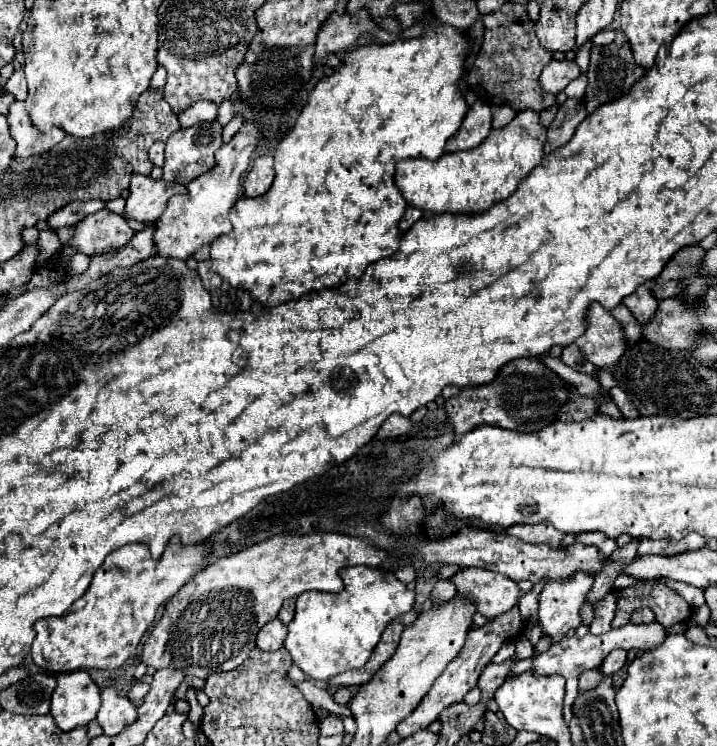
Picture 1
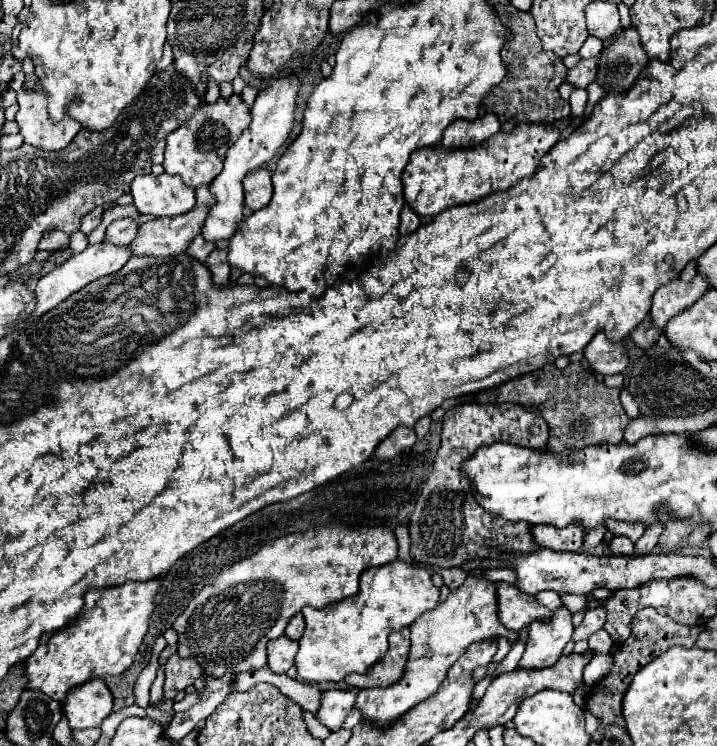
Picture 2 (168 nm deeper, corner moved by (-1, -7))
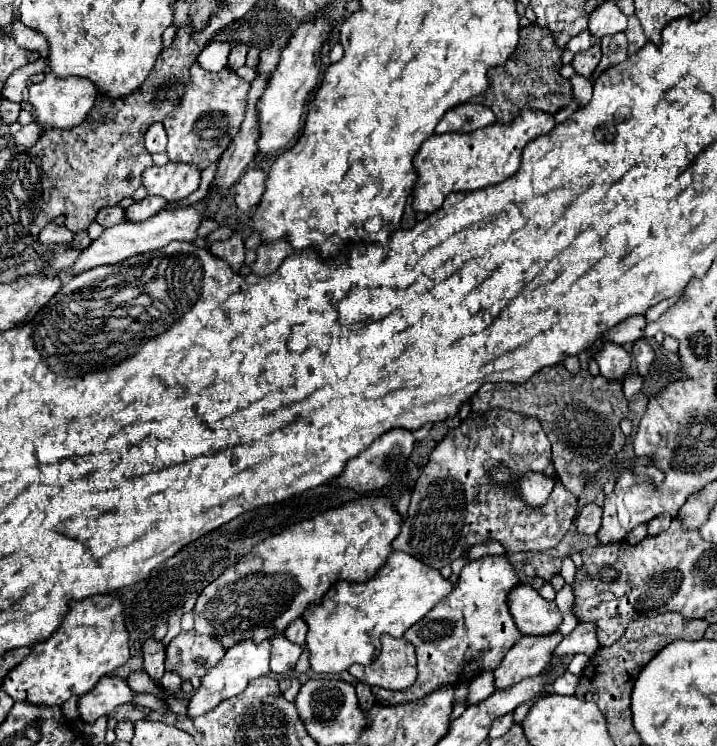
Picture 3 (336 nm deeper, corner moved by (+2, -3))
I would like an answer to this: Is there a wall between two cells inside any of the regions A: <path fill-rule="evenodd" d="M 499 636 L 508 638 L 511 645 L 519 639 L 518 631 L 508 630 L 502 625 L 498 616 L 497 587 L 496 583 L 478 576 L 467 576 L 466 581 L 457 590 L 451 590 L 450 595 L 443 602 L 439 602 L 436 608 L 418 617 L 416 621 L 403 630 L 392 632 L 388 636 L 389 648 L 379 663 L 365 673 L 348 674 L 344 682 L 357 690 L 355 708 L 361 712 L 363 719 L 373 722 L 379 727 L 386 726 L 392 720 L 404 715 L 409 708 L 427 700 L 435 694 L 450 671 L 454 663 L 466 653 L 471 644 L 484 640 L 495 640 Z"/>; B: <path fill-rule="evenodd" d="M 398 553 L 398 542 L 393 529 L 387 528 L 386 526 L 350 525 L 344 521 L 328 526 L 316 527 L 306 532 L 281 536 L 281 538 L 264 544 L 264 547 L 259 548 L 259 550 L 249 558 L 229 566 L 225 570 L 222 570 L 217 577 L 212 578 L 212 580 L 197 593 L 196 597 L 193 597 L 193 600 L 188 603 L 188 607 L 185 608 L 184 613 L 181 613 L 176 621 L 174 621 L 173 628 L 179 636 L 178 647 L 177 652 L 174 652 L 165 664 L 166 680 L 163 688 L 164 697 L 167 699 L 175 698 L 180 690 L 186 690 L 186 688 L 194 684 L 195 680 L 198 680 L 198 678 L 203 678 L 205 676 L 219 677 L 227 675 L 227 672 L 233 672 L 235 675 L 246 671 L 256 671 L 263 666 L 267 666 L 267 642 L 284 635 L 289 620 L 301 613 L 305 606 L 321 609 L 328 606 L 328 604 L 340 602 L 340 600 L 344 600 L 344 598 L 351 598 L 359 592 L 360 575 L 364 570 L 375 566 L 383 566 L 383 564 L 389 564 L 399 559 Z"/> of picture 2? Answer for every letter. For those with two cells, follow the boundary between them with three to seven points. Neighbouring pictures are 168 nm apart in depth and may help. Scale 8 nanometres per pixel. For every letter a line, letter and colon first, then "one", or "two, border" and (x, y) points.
A: two, border (409, 628), (409, 652), (401, 676), (394, 683), (385, 687), (359, 688), (357, 690)
B: two, border (176, 654), (194, 658), (203, 668), (203, 676)

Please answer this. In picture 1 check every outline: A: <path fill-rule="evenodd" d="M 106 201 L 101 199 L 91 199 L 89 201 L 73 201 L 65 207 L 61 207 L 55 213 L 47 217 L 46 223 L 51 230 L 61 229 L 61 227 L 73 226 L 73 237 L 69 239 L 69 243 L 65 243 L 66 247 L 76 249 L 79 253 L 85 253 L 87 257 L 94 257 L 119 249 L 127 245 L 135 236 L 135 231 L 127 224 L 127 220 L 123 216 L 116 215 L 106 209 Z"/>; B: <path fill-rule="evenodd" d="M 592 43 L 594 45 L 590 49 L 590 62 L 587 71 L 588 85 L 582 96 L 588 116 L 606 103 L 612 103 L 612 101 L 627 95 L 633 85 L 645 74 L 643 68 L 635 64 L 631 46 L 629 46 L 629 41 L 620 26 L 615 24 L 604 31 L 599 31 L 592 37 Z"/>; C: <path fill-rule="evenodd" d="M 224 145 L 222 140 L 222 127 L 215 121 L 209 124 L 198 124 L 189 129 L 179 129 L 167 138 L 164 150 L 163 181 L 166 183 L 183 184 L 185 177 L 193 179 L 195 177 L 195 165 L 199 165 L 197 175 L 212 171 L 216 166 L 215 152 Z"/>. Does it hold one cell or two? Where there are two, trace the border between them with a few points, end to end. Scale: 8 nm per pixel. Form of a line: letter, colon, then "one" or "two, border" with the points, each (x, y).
A: two, border (105, 209), (102, 208), (87, 214), (71, 225)
B: two, border (613, 27), (615, 36), (611, 42), (594, 45)
C: one

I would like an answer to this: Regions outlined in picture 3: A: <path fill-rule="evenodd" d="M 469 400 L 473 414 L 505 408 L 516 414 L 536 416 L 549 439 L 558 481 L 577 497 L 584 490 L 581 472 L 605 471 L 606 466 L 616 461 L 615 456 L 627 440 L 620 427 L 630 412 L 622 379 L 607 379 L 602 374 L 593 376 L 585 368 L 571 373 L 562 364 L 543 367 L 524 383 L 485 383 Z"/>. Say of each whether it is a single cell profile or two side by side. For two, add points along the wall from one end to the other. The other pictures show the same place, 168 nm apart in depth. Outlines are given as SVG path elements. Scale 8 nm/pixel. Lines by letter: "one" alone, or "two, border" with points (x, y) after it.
A: one

